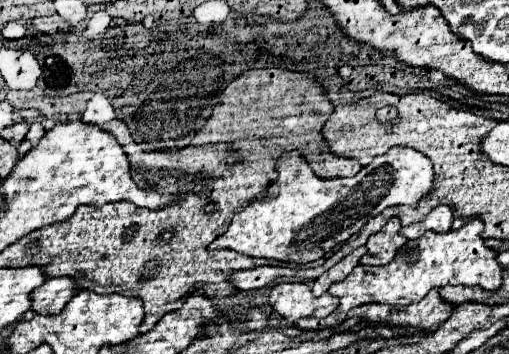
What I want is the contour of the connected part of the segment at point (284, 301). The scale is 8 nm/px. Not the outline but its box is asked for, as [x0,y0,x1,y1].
[268,282,338,324]

